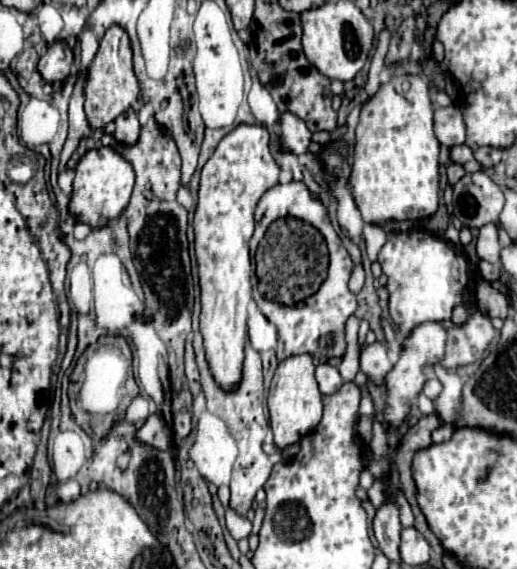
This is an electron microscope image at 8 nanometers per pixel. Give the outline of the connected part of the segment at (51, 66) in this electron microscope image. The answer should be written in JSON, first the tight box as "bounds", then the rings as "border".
{"bounds":[37,42,73,84],"border":[[[55,42],[41,56],[37,70],[43,82],[55,84],[55,82],[65,82],[65,78],[71,72],[71,64],[73,64],[73,52],[67,48],[65,42]]]}

